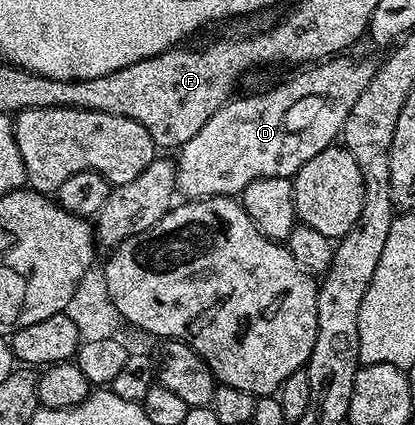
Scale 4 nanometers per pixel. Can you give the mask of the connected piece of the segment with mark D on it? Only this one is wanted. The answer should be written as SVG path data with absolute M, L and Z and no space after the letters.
M338 55L303 68L306 70L297 77L292 77L265 93L254 93L250 97L233 96L221 109L214 111L210 119L206 119L202 131L198 131L190 143L179 149L177 157L180 158L175 158L174 161L177 190L188 199L236 197L243 194L244 188L259 177L295 178L296 172L310 163L318 151L326 151L337 144L351 108L366 90L377 66L375 60L351 61L348 55Z

